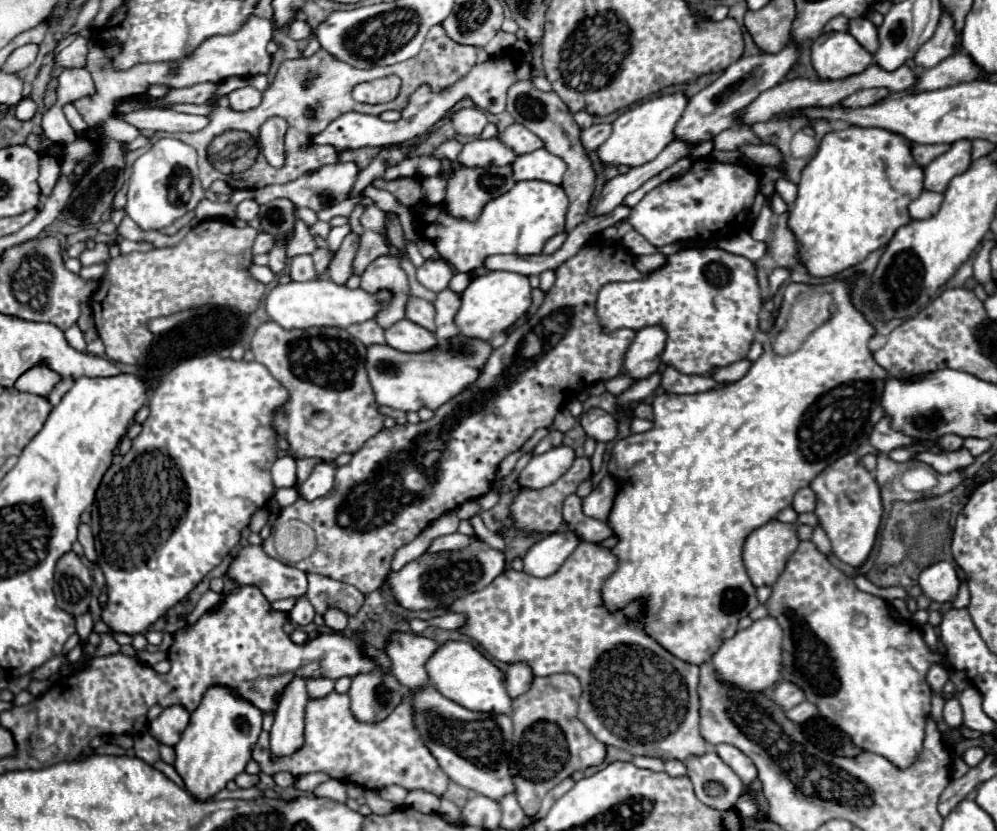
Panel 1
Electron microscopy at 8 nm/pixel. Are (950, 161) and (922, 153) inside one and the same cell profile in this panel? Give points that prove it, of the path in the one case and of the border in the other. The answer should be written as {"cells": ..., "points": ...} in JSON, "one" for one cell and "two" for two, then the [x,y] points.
{"cells":"two","points":[[924,168],[934,159],[946,153],[951,146]]}

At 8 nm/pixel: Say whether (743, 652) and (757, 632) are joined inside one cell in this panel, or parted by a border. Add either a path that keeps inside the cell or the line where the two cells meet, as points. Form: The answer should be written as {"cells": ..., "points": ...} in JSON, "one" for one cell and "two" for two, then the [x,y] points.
{"cells":"one","points":[[744,640]]}

